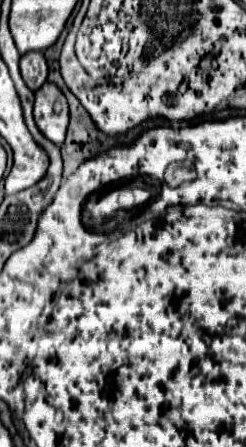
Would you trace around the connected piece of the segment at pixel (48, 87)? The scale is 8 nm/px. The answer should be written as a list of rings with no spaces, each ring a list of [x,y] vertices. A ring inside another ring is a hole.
[[[45,82],[35,92],[33,114],[39,130],[55,144],[63,144],[69,122],[69,106],[63,92],[53,82]]]

